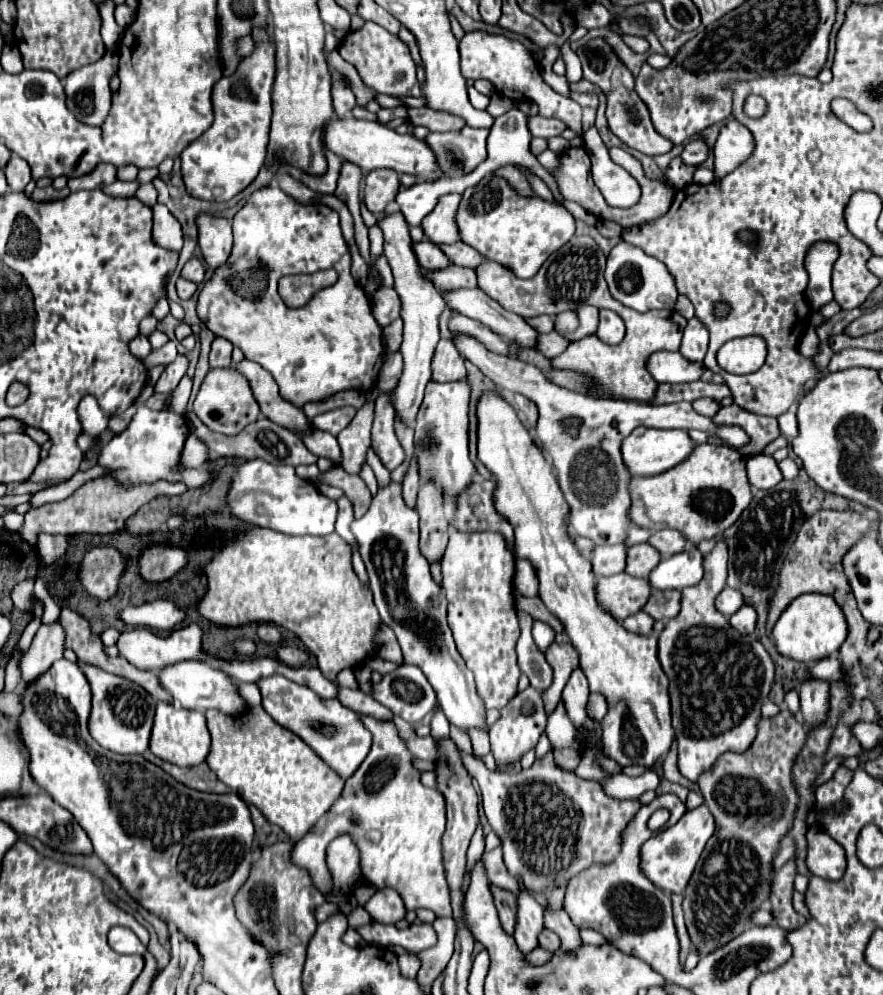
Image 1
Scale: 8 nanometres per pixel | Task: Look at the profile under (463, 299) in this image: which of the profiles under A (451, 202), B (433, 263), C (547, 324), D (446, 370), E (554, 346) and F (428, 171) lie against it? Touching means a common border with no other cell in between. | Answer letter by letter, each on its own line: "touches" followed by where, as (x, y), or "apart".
A: apart
B: apart
C: touches (532, 326)
D: apart
E: touches (536, 341)
F: apart

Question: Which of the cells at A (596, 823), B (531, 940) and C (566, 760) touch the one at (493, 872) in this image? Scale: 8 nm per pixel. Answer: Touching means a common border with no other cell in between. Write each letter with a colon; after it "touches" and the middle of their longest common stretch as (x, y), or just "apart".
A: touches (505, 864)
B: touches (518, 885)
C: apart

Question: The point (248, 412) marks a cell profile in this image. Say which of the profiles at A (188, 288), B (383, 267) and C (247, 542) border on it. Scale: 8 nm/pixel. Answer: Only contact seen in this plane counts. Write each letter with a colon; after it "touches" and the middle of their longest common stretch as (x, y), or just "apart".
A: apart
B: apart
C: apart

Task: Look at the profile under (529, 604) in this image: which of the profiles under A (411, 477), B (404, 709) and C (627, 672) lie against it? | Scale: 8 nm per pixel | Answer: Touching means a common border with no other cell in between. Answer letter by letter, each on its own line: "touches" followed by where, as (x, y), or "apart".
A: apart
B: apart
C: touches (552, 613)

